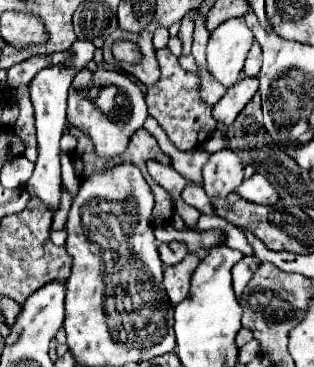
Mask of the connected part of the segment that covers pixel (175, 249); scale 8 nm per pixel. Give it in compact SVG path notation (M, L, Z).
M171 241L171 243L161 243L159 245L159 253L161 253L161 261L165 265L175 265L179 263L185 255L187 255L187 247L181 241Z

